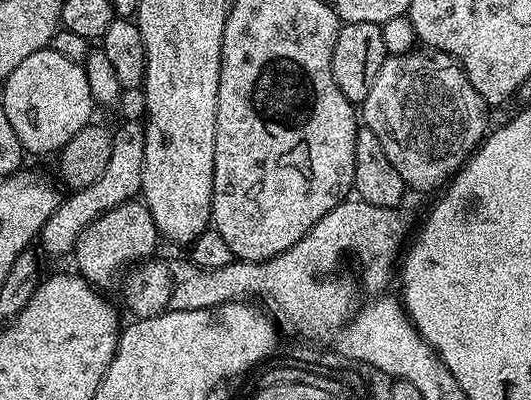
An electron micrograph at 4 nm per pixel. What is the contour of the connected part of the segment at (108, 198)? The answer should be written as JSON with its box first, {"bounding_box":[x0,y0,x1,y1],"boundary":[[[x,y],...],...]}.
{"bounding_box":[39,122,145,255],"boundary":[[[140,122],[125,123],[118,131],[112,132],[111,161],[103,169],[103,177],[91,181],[91,185],[74,190],[73,195],[62,198],[61,204],[51,213],[39,233],[39,244],[49,255],[65,255],[77,246],[77,238],[100,215],[115,209],[121,203],[133,201],[141,195],[141,178],[143,177],[143,157],[145,156],[145,129]]]}

